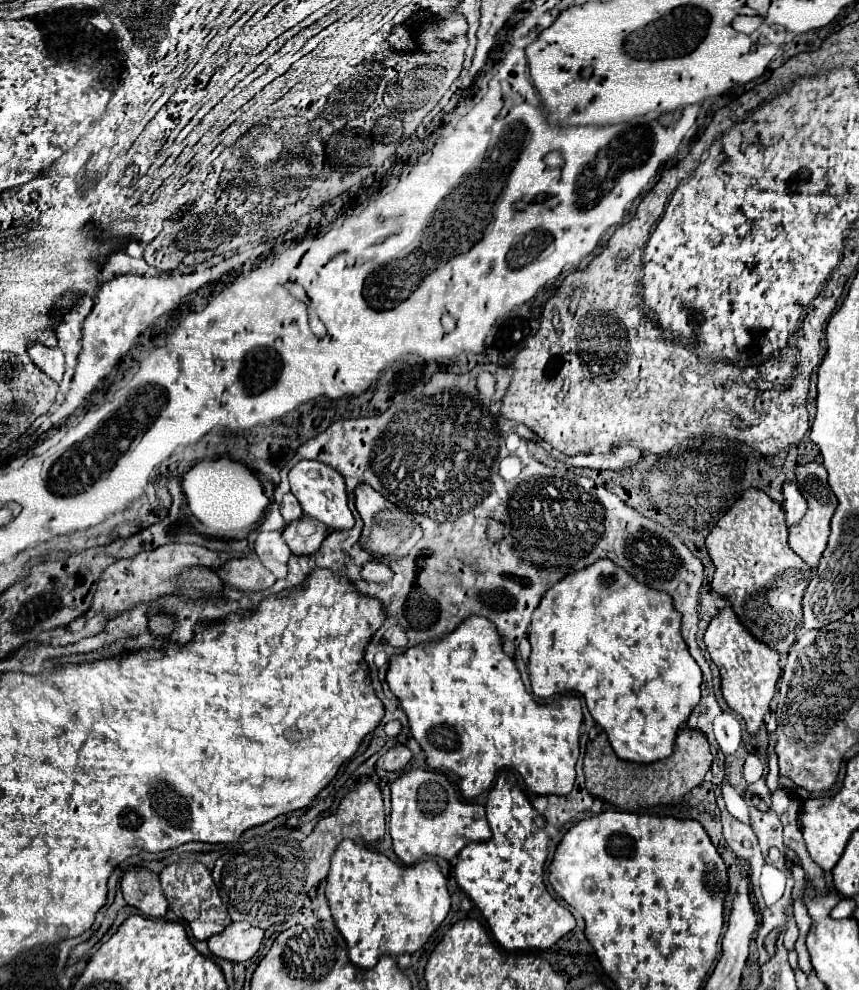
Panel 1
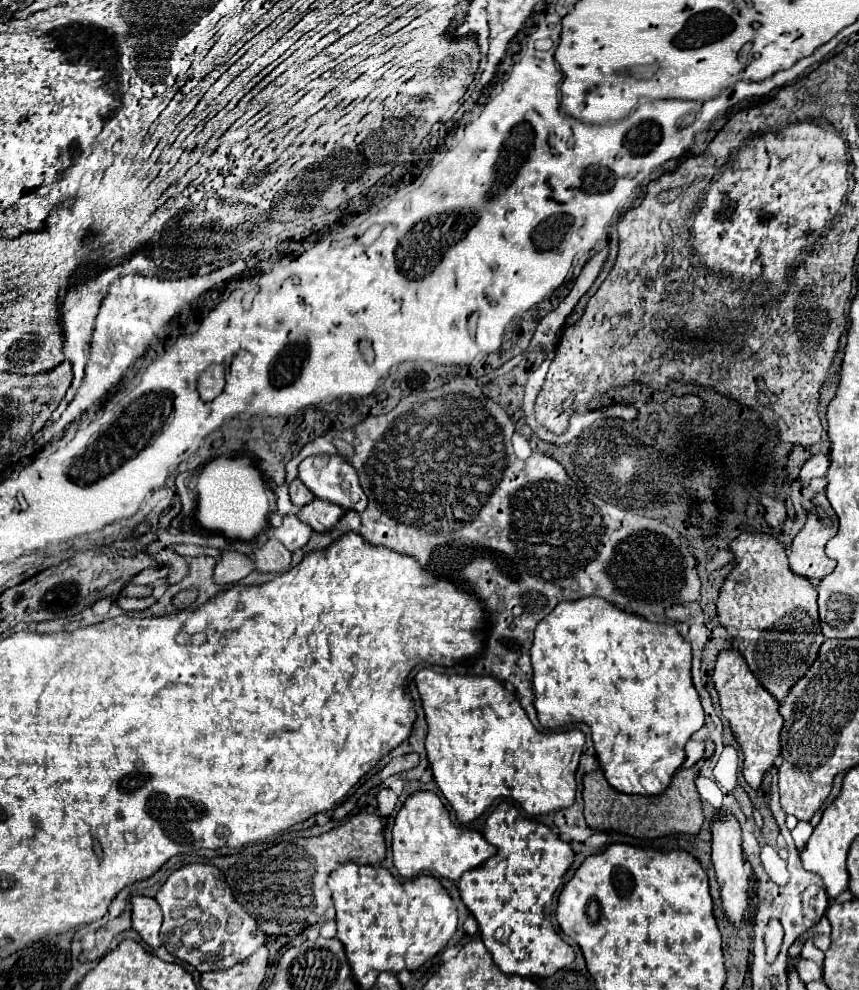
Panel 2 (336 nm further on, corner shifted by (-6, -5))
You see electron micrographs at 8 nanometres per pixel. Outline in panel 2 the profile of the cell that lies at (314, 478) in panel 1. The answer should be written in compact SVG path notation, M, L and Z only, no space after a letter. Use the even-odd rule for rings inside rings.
M330 456L328 466L316 470L312 466L314 458L306 458L298 466L298 478L304 486L320 500L338 504L342 510L364 512L368 498L358 482L356 470L340 456Z

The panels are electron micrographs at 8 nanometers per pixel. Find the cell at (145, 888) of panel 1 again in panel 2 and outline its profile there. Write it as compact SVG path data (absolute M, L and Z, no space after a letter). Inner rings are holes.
M132 896L132 928L142 936L142 940L158 948L160 946L160 926L162 926L162 910L158 902L150 896Z

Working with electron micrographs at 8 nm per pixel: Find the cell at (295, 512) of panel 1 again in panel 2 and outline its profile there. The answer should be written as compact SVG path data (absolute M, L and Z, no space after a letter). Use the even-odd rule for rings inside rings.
M296 478L296 480L290 482L290 500L292 500L294 506L302 508L302 506L306 506L306 504L310 504L314 500L314 494L308 492L308 488Z

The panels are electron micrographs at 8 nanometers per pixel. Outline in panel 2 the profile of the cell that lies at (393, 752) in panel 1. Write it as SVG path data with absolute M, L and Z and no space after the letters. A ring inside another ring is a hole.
M392 788L380 790L380 794L378 794L378 810L380 810L382 816L390 816L392 810L396 808L396 802L398 802L398 794Z

